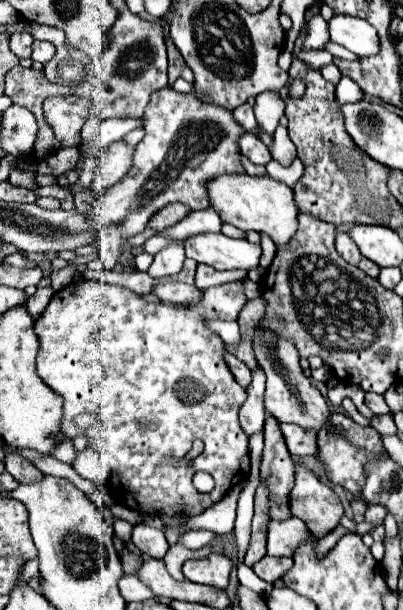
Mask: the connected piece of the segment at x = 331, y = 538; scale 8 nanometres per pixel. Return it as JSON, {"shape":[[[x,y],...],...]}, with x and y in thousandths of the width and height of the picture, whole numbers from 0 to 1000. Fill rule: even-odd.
{"shape":[[[841,861],[826,872],[816,872],[806,882],[797,882],[787,892],[782,892],[782,902],[787,902],[787,911],[806,911],[831,892],[836,892],[836,885],[856,875],[861,869],[851,866],[851,862]]]}

